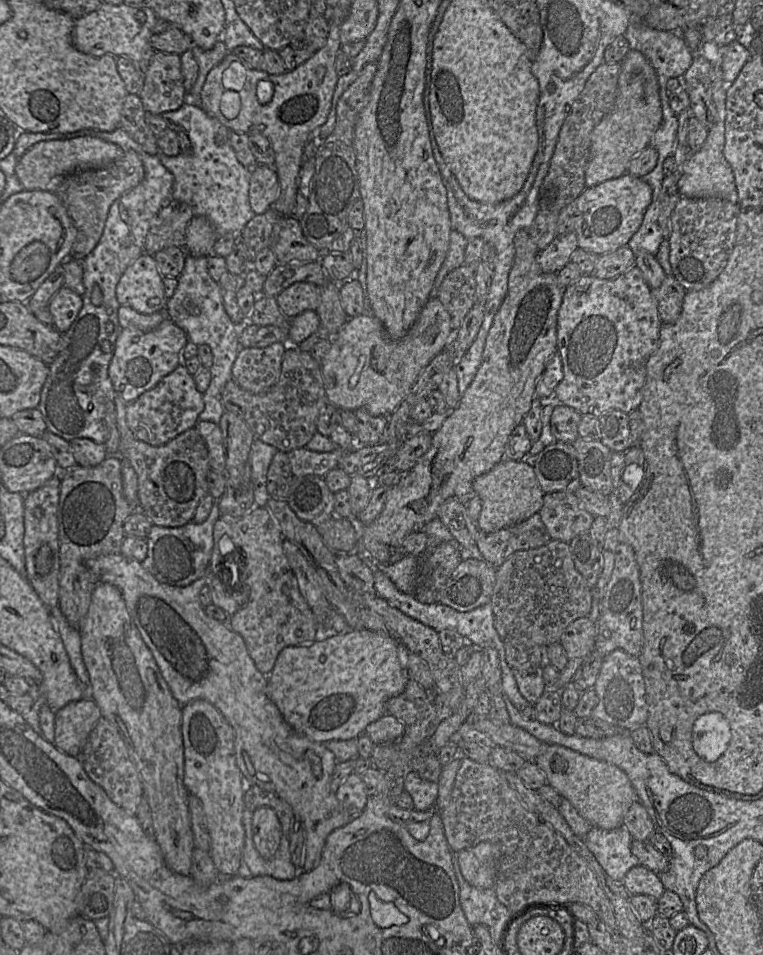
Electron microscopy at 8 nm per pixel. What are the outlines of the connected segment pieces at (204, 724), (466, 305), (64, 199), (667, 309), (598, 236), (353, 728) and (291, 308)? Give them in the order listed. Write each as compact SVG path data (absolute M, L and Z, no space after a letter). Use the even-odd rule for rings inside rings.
M197 699L182 707L182 738L184 746L184 785L189 794L197 797L202 804L211 838L209 854L222 877L238 876L245 843L242 815L247 782L236 764L234 730L211 703Z
M465 265L452 270L442 281L437 298L448 311L453 331L458 331L467 313L476 303L475 270Z
M126 150L120 159L107 166L76 171L64 178L55 193L77 229L77 237L70 253L72 259L83 261L95 248L103 233L112 203L135 188L143 180L144 175L144 166L139 155L134 150Z
M666 275L660 287L651 289L657 302L658 313L664 324L674 323L680 316L686 295L685 288L673 275Z
M629 173L587 187L576 199L574 232L578 248L595 255L603 255L626 246L639 229L651 201L651 186L641 177Z
M320 628L315 639L313 643L288 646L280 651L273 670L267 675L267 695L294 731L310 740L324 743L356 739L370 723L386 713L386 702L405 689L409 677L399 660L400 642L390 633L368 629L325 634Z
M296 282L276 296L277 304L288 319L306 310L316 310L320 303L320 287L313 283Z

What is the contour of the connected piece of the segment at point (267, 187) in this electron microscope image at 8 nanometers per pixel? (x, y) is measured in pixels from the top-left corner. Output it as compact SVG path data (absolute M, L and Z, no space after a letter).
M257 164L251 169L249 202L255 215L261 215L279 196L279 180L274 166Z

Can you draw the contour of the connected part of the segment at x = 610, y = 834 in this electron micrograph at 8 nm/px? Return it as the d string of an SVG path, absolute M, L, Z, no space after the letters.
M625 824L612 830L592 827L583 841L606 874L622 882L626 873L640 861L631 852L633 837Z

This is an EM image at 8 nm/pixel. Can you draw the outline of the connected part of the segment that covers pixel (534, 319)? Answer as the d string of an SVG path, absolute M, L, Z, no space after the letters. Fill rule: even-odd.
M520 229L516 232L514 236L514 246L515 246L515 258L512 269L508 277L508 291L505 299L503 300L499 310L497 311L491 328L485 339L485 345L482 353L481 363L477 369L477 372L465 390L461 395L458 405L450 410L447 418L442 423L441 427L433 433L432 441L427 452L417 461L417 463L407 471L407 474L401 478L396 484L391 486L388 493L385 505L379 516L369 525L364 526L358 534L358 541L356 543L355 553L363 554L364 545L371 540L377 540L388 547L400 548L404 538L415 531L421 531L423 526L437 517L438 509L442 503L450 498L457 498L462 504L467 505L468 501L475 494L473 490L473 481L480 475L489 472L498 462L505 458L506 445L508 439L513 431L513 429L523 422L524 416L531 408L531 404L535 396L535 387L538 379L542 375L548 360L553 354L557 352L557 314L562 303L563 292L565 288L561 288L557 281L557 273L544 273L537 263L537 255L539 249L531 240L527 229Z

